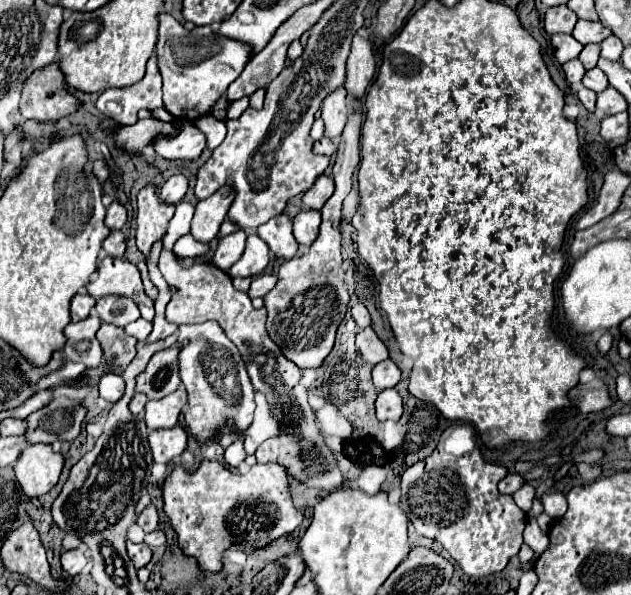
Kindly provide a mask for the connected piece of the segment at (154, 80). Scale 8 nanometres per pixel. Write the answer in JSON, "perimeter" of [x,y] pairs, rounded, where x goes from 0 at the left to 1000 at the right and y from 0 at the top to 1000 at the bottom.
{"perimeter":[[[239,92],[230,129],[204,143],[204,150],[192,146],[160,156],[154,166],[154,183],[170,197],[179,197],[189,210],[211,210],[217,207],[217,190],[223,183],[258,180],[255,160],[255,123],[249,113],[249,96]]]}

